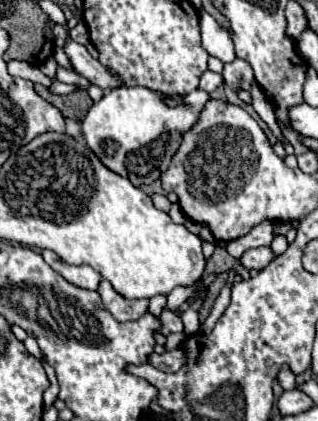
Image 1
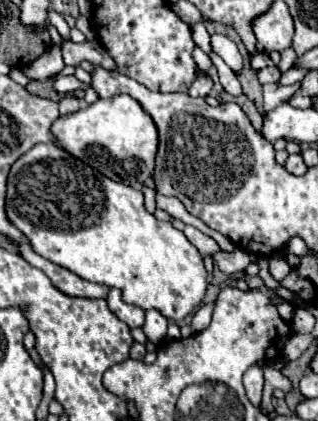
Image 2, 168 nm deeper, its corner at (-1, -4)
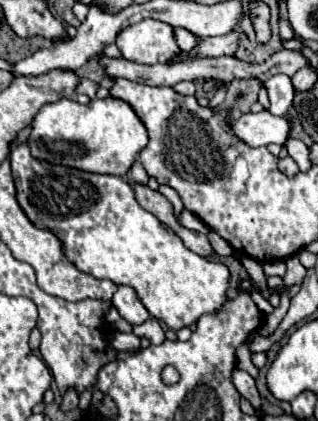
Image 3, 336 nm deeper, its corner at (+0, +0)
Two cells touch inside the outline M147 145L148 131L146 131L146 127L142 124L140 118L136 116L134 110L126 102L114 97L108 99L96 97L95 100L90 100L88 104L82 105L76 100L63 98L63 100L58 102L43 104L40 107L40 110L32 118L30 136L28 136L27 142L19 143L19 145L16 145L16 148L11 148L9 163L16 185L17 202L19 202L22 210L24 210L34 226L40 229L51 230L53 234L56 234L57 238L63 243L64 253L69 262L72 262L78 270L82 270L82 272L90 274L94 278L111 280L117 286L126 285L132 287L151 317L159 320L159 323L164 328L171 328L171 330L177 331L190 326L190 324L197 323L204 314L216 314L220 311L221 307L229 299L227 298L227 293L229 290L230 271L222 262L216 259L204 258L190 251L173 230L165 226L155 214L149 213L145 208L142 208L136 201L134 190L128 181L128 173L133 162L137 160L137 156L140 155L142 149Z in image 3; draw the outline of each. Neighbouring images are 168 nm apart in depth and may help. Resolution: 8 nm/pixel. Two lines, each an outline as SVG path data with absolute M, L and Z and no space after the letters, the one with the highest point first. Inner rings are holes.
M96 97L85 105L63 98L40 107L32 118L25 144L36 160L83 172L128 178L133 162L148 145L148 131L134 110L118 98Z
M19 143L9 152L11 174L17 190L17 202L34 226L51 230L61 240L69 262L94 278L126 285L138 294L151 317L164 328L177 331L197 323L204 314L216 314L228 301L230 271L222 262L204 258L190 251L176 233L155 214L136 201L128 178L83 172L77 168L54 165L32 157L27 144Z

